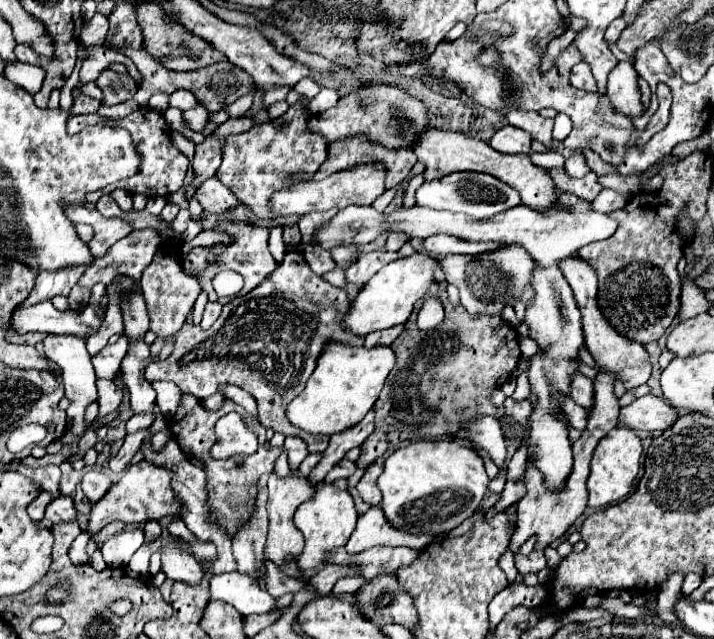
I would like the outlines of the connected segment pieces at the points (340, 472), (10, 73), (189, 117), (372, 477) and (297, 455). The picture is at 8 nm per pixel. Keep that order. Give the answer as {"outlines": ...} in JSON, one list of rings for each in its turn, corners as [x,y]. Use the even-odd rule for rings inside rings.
{"outlines":[[[[343,458],[327,476],[325,476],[325,482],[333,482],[333,480],[339,480],[339,478],[349,478],[353,472],[357,470],[357,464]]],[[[15,62],[15,64],[5,64],[5,76],[7,76],[7,80],[11,80],[13,84],[17,84],[19,88],[23,88],[25,92],[29,92],[33,96],[43,86],[45,70],[41,66]]],[[[197,106],[197,108],[185,110],[185,112],[183,112],[183,120],[185,120],[185,124],[187,124],[191,130],[201,132],[201,130],[205,128],[205,124],[209,122],[209,112],[207,112],[203,106]]],[[[369,464],[363,478],[357,482],[359,496],[371,506],[377,506],[381,502],[381,490],[377,486],[377,478],[381,476],[381,472],[383,472],[383,468],[379,464]]],[[[285,438],[285,450],[289,454],[289,468],[297,470],[301,460],[307,456],[307,446],[301,438]]]]}

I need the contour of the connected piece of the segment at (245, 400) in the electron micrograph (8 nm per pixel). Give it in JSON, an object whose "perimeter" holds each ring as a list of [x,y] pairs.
{"perimeter":[[[231,384],[220,385],[218,391],[226,398],[229,398],[235,403],[243,406],[247,413],[255,418],[257,417],[258,411],[256,401],[248,392],[245,392],[243,389]]]}

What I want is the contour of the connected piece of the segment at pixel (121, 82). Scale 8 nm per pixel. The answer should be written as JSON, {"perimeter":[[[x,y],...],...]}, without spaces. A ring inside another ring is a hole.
{"perimeter":[[[109,68],[101,72],[101,76],[97,78],[97,86],[103,90],[107,106],[127,102],[137,92],[137,82],[129,74],[117,74]]]}

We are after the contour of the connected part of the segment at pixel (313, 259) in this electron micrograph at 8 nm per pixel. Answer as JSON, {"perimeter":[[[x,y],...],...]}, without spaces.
{"perimeter":[[[309,244],[303,254],[305,254],[305,262],[309,262],[309,268],[311,268],[315,274],[319,274],[319,276],[323,276],[325,272],[329,272],[329,270],[335,268],[335,262],[333,262],[333,258],[331,258],[331,252],[321,250],[319,246]]]}

